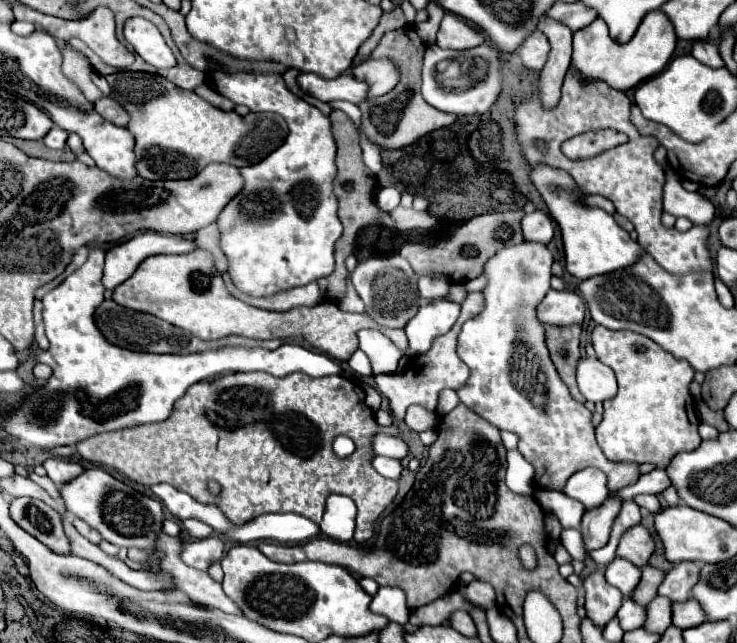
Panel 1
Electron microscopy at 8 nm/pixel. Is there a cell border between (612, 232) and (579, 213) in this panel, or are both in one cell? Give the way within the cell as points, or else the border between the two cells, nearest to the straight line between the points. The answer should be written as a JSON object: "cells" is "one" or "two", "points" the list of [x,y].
{"cells":"one","points":[[593,225]]}

